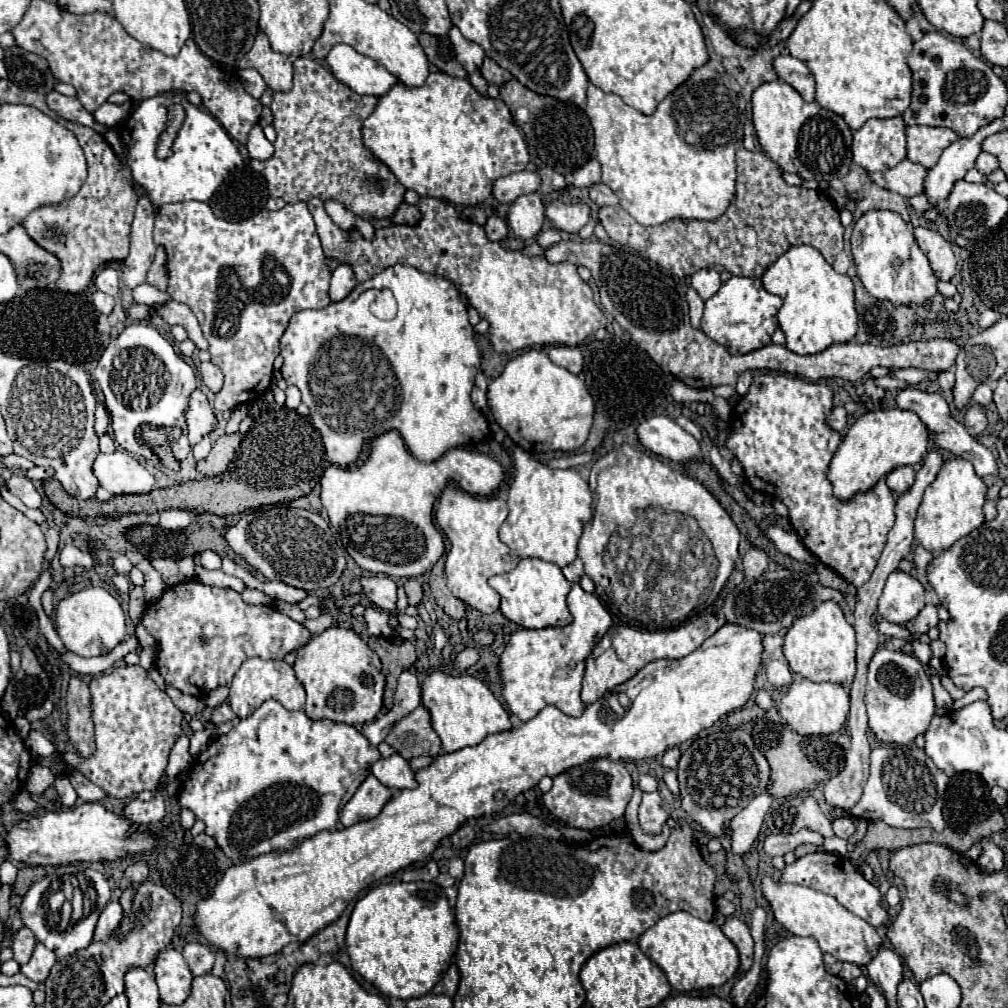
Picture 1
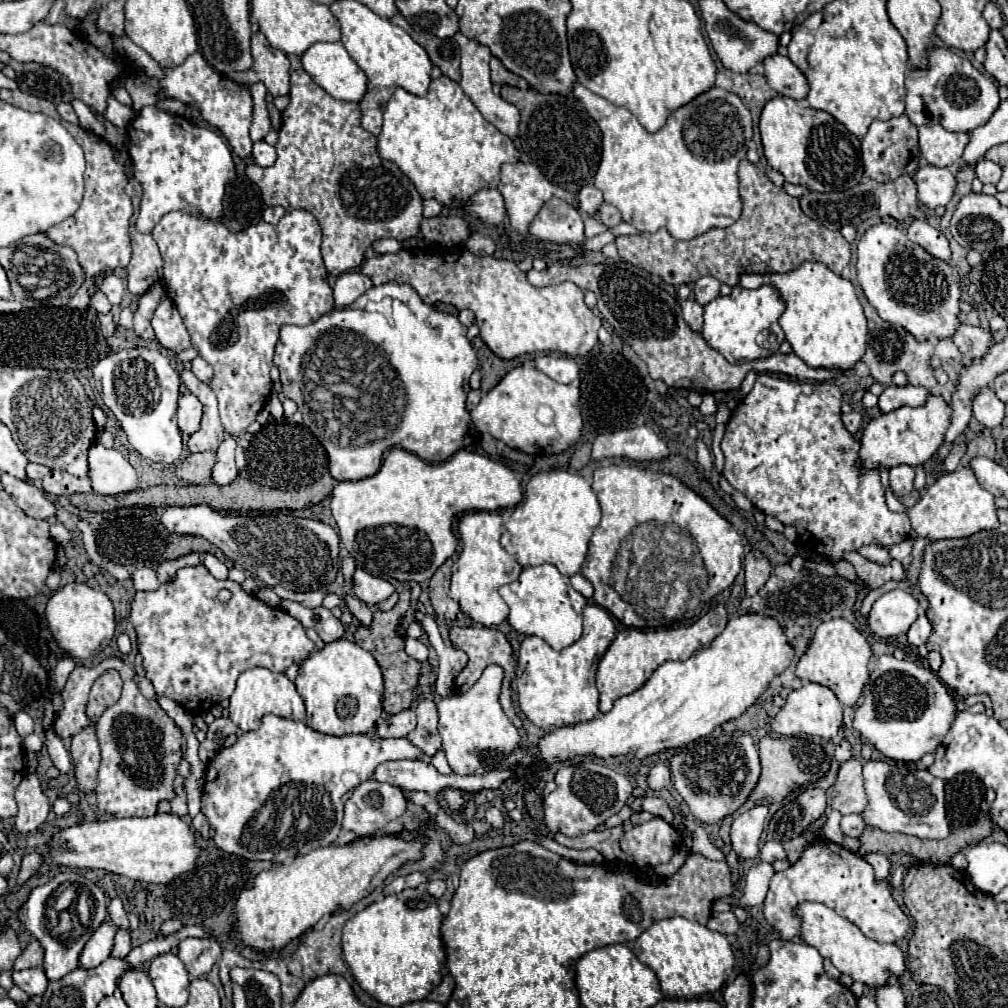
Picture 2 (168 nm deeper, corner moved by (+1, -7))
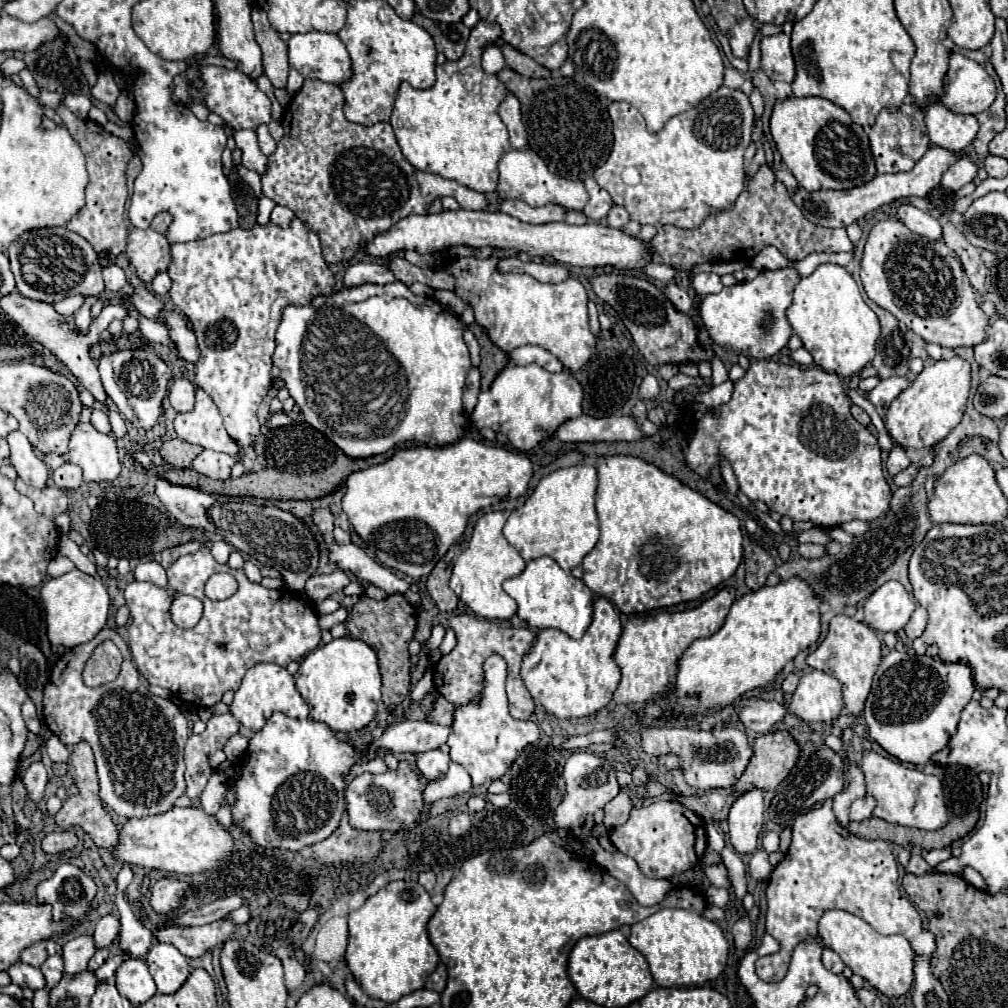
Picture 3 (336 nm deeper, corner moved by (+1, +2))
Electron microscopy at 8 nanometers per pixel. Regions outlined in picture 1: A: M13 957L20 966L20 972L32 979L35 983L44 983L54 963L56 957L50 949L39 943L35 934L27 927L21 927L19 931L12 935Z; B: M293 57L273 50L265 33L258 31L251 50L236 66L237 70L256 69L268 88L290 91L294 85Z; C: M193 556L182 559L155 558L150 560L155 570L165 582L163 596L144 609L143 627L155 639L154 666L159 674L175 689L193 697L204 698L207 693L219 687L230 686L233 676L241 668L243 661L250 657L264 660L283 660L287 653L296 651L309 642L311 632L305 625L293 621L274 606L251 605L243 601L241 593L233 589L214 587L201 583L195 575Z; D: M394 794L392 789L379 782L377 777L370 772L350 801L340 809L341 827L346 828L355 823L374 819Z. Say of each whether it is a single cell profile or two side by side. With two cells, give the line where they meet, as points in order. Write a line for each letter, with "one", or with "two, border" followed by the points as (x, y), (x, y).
A: two, border (38, 942), (30, 958), (20, 966)
B: one
C: two, border (193, 578), (179, 582), (166, 588)
D: one

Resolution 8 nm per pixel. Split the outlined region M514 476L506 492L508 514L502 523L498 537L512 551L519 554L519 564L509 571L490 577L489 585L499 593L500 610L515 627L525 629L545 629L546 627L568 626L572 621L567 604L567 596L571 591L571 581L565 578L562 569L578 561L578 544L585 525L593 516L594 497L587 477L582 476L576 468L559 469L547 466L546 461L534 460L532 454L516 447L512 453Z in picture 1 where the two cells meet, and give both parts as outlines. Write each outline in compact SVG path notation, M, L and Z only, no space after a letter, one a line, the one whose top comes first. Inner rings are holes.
M516 447L512 453L514 476L506 492L508 514L502 523L498 537L512 551L519 554L519 558L539 558L550 561L559 566L560 569L575 564L578 561L578 544L585 525L593 516L594 497L589 487L587 477L582 476L576 468L559 469L547 466L546 461L534 460L532 454Z
M520 558L513 571L490 577L488 583L501 596L501 613L512 621L515 627L536 630L568 626L572 621L567 604L572 584L555 563L539 558Z

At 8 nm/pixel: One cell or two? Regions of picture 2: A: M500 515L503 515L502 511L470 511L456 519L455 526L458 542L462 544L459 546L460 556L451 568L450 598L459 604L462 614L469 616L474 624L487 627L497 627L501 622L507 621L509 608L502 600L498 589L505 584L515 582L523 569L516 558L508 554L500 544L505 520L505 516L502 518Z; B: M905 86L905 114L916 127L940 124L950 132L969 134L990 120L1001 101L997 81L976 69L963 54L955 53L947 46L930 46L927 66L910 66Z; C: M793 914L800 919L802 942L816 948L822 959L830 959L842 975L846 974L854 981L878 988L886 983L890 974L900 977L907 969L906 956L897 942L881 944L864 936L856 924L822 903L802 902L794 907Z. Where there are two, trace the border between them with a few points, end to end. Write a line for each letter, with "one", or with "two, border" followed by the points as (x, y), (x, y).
A: one
B: one
C: one

